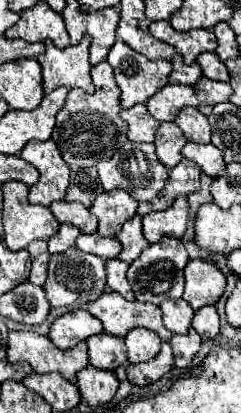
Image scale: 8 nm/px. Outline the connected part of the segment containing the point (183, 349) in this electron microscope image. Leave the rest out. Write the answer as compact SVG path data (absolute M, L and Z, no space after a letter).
M189 329L187 335L173 335L169 345L175 355L175 365L183 369L183 367L191 367L191 361L201 347L201 337L193 329Z

